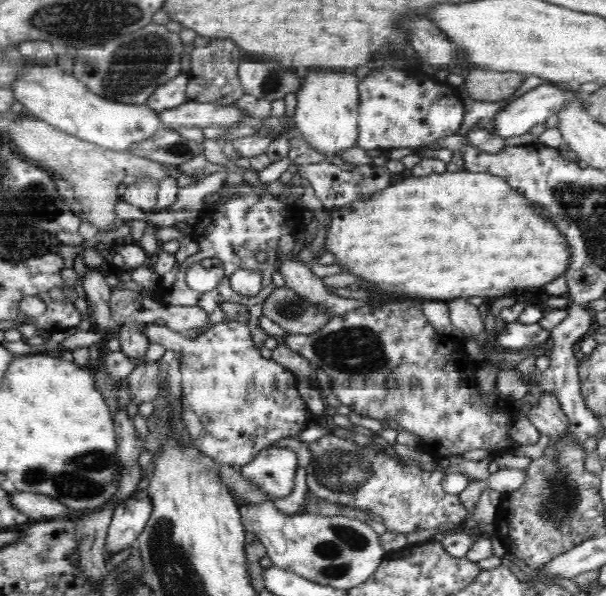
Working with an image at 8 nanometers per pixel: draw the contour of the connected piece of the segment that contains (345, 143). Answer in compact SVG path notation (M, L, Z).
M311 67L304 71L305 76L299 85L297 107L295 110L295 126L303 135L303 142L325 155L327 160L339 163L336 155L344 150L357 147L358 140L358 109L360 83L355 71L337 72L320 67Z

